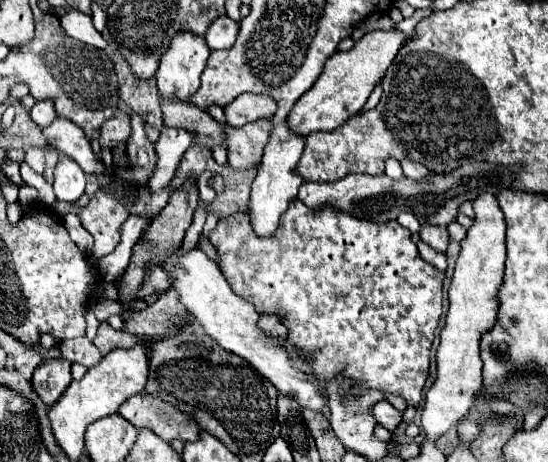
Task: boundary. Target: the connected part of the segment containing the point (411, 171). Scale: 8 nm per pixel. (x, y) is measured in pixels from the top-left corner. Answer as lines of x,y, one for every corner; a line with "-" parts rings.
403,159
401,167
403,167
403,173
411,179
425,179
429,175
429,169
423,163
415,163
411,159

